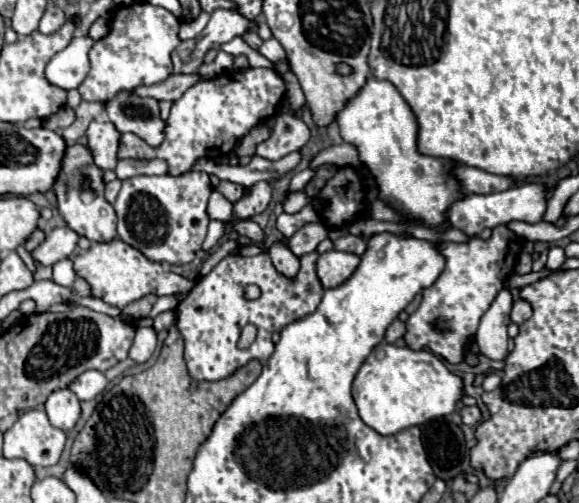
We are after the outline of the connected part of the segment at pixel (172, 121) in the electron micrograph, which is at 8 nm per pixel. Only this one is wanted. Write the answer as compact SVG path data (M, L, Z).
M246 68L234 74L212 78L210 82L198 82L175 101L164 126L164 142L160 146L148 146L138 136L120 136L118 158L132 160L166 160L168 174L186 174L200 158L224 158L234 152L236 144L258 124L278 114L286 96L284 80L272 68Z

